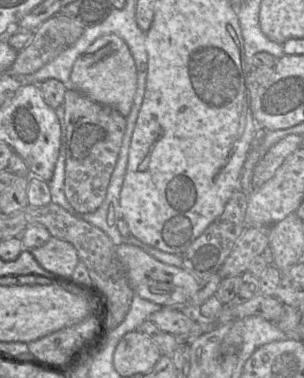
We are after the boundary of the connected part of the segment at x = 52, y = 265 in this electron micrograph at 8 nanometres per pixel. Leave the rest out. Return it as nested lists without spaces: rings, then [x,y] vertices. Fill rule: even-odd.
[[[52,237],[43,246],[30,250],[38,264],[56,277],[71,276],[80,262],[74,246],[62,239]]]

